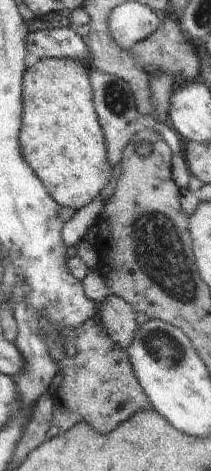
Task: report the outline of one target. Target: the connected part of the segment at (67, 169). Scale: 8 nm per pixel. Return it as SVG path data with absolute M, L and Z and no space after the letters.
M40 59L39 62L33 64L31 68L27 68L25 75L22 79L22 100L23 100L23 118L22 118L22 128L19 136L19 145L21 146L21 154L27 164L31 166L31 169L35 172L35 175L41 182L43 186L59 207L71 207L75 211L79 211L81 208L90 204L90 202L100 196L101 193L108 194L110 187L113 184L115 177L109 164L107 164L107 140L103 135L103 130L101 129L101 124L97 118L97 114L93 106L93 92L91 92L91 82L89 82L90 69L86 66L87 64L79 64L79 62L73 62L73 60L63 60L63 59Z

